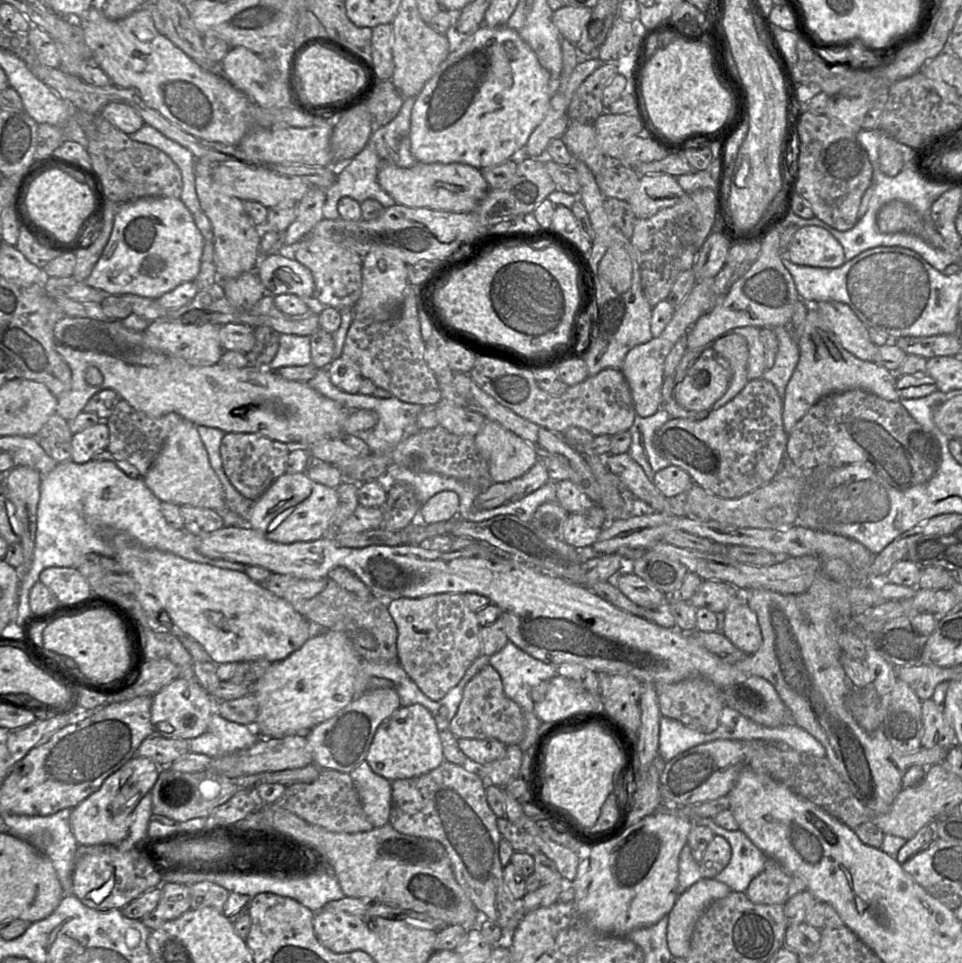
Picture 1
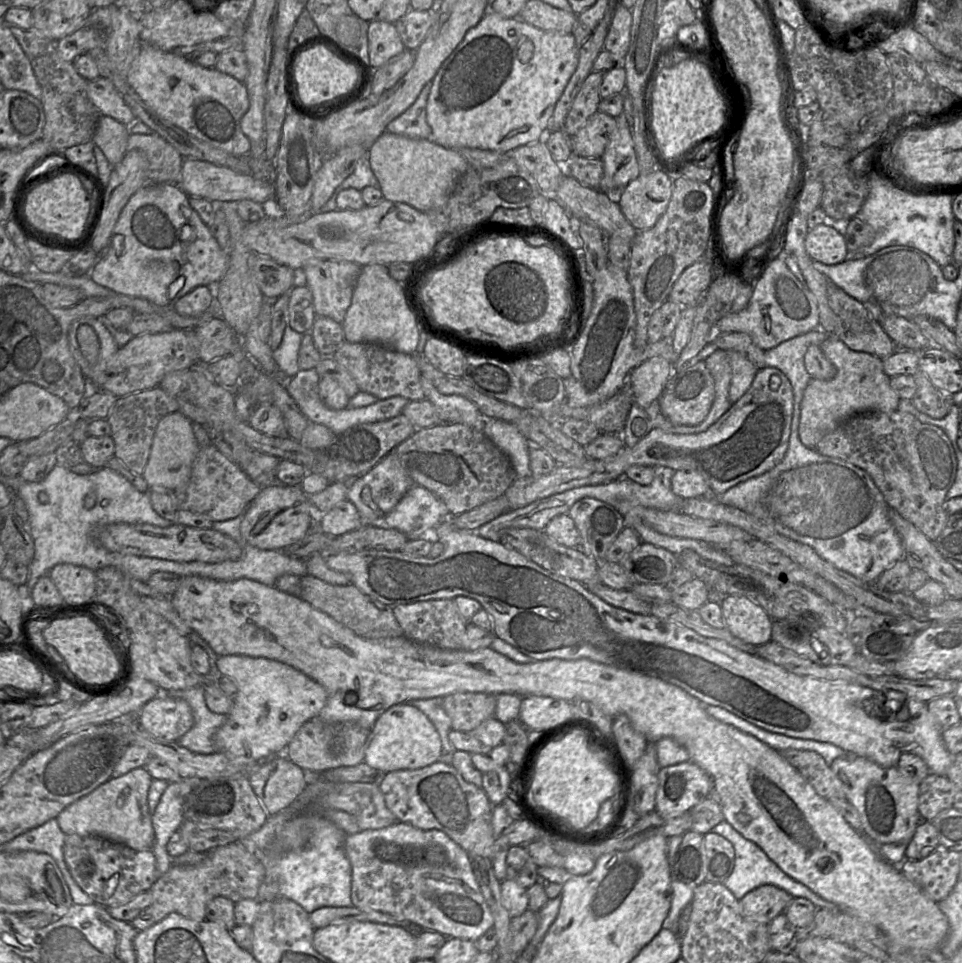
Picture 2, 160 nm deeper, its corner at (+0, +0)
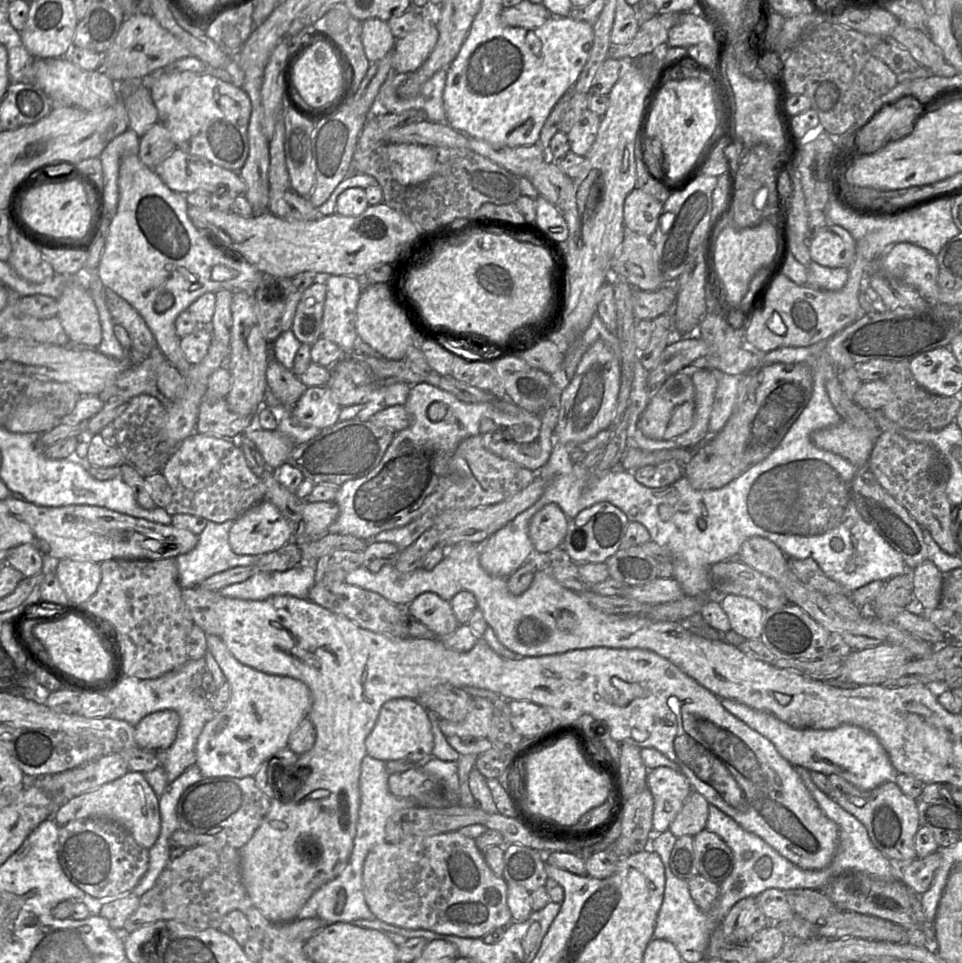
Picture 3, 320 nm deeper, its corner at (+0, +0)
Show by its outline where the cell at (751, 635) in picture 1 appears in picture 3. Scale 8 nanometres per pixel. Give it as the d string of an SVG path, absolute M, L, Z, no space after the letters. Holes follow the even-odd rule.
M734 594L723 595L720 604L729 618L731 629L748 640L759 640L765 610L753 599Z

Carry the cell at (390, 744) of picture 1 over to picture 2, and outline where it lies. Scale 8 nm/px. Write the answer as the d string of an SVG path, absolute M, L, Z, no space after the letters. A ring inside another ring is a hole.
M401 703L387 709L371 729L364 762L382 774L412 770L437 762L443 754L440 736L427 716L416 707Z

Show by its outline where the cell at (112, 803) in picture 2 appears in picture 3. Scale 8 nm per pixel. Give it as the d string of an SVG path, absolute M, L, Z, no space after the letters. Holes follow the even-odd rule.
M129 771L112 782L70 799L55 812L52 819L62 826L73 820L90 817L118 823L132 835L139 846L150 849L160 833L159 797L142 773Z

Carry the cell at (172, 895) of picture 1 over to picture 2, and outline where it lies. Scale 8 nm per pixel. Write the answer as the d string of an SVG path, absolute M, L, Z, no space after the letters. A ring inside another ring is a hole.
M242 842L217 847L207 852L205 859L197 865L172 864L151 887L151 904L131 924L137 931L143 931L163 920L170 913L178 913L194 921L206 920L206 906L213 898L222 896L234 903L243 899L257 899L259 887L265 877L264 865Z

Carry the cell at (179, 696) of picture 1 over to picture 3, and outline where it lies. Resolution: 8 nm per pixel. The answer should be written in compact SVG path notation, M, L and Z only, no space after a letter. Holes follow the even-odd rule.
M173 710L153 712L135 726L134 739L139 748L152 752L165 752L174 743L180 716Z

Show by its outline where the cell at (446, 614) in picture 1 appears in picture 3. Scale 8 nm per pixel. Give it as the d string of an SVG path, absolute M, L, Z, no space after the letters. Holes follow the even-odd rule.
M423 593L406 607L411 619L425 625L437 638L452 634L460 625L450 602L435 593Z

